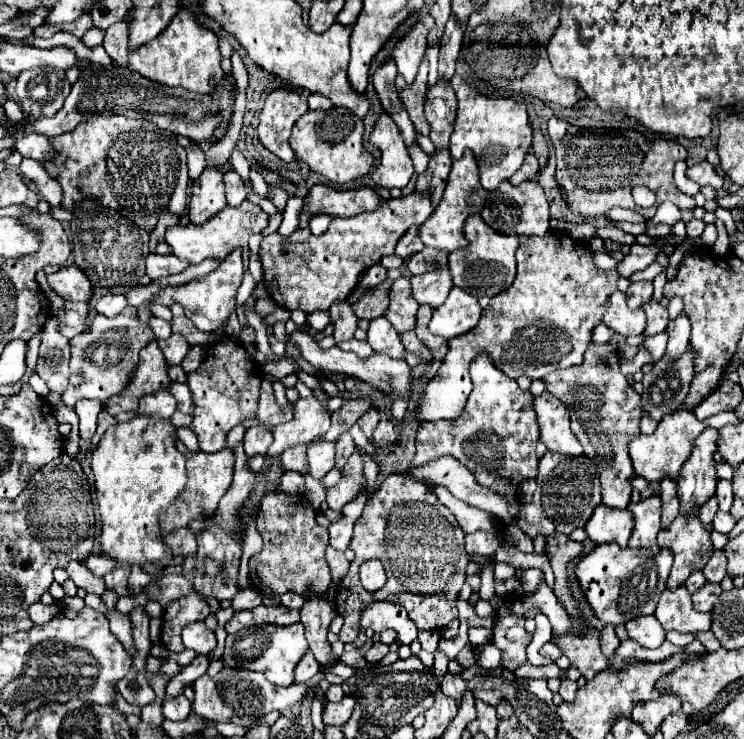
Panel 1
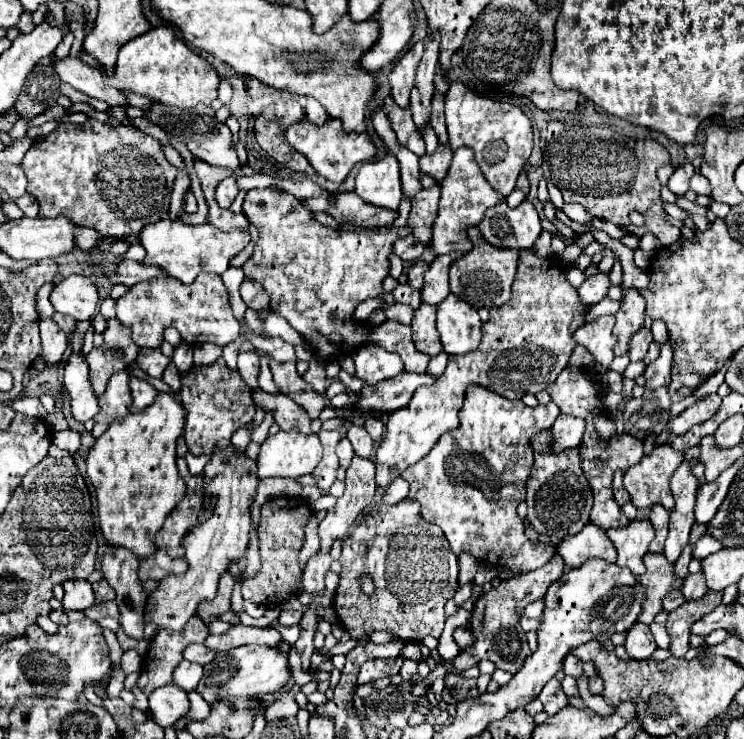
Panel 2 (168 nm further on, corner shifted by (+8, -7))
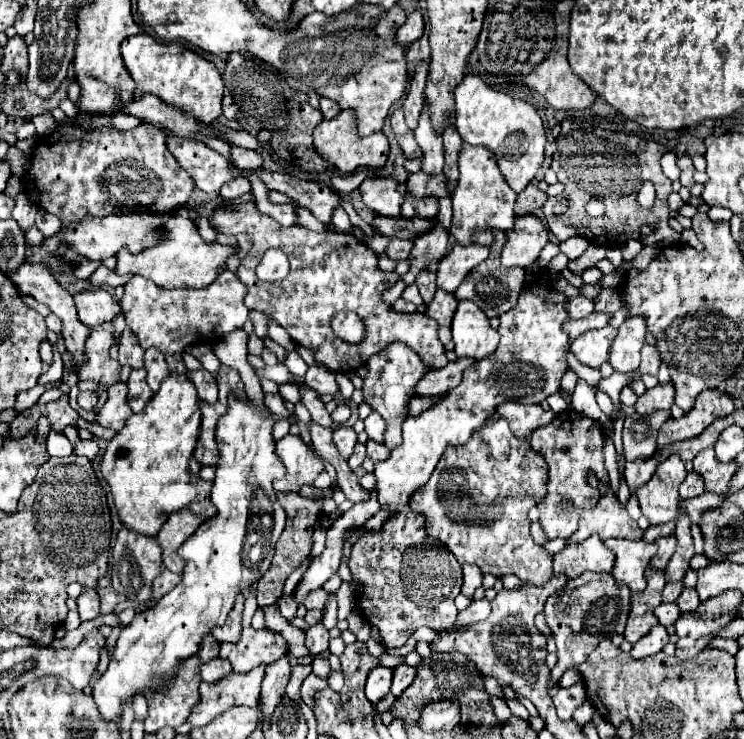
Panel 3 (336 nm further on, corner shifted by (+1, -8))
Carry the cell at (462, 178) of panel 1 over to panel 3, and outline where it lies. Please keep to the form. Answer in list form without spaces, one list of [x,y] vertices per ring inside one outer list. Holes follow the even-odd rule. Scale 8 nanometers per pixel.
[[[462,144],[460,158],[458,158],[458,168],[460,168],[460,178],[456,184],[456,190],[452,194],[452,204],[454,204],[454,216],[452,216],[452,226],[450,234],[456,238],[458,244],[468,246],[472,242],[490,246],[494,240],[492,230],[512,230],[514,228],[514,202],[516,202],[516,192],[506,184],[502,172],[498,172],[498,164],[494,160],[494,152],[490,148],[482,146],[470,146]]]

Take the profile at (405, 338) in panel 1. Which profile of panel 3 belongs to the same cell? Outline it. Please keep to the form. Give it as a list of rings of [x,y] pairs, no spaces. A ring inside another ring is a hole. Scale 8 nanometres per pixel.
[[[250,202],[232,204],[230,208],[226,204],[216,204],[208,220],[216,232],[242,230],[250,236],[252,248],[236,272],[242,284],[248,286],[246,306],[274,318],[294,342],[300,342],[304,348],[314,350],[316,360],[322,362],[328,370],[356,370],[358,366],[366,364],[372,354],[378,354],[386,344],[396,340],[406,342],[432,368],[444,368],[448,364],[446,350],[438,340],[438,322],[420,312],[396,316],[392,306],[382,300],[382,294],[398,282],[398,274],[380,272],[376,268],[378,254],[374,254],[354,234],[340,234],[332,230],[310,232],[302,226],[282,228],[272,218],[262,216]],[[268,248],[280,248],[290,260],[290,274],[276,284],[260,282],[254,272]],[[338,310],[348,310],[356,312],[360,318],[370,318],[370,336],[360,346],[350,346],[334,336],[330,320]]]

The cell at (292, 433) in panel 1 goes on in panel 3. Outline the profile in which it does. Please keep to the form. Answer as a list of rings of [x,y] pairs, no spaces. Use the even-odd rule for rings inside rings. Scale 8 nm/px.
[[[288,434],[282,440],[278,440],[276,442],[276,454],[282,458],[282,462],[284,462],[286,470],[288,470],[288,474],[286,474],[284,480],[276,480],[274,482],[274,490],[276,492],[298,492],[302,486],[312,484],[316,480],[316,476],[324,470],[324,464],[308,450],[308,446],[300,440],[300,436]]]

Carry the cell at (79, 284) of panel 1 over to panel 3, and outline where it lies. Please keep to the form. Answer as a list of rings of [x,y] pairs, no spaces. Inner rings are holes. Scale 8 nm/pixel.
[[[104,288],[84,290],[74,296],[74,302],[80,322],[88,328],[110,322],[116,314],[122,312],[118,300],[114,300],[112,294],[108,294]]]

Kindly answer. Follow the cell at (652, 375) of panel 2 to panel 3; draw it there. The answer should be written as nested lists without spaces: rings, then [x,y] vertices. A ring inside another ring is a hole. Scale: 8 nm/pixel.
[[[658,384],[652,390],[646,390],[638,402],[636,402],[636,414],[638,416],[648,416],[656,410],[670,410],[674,404],[674,386],[672,384]]]

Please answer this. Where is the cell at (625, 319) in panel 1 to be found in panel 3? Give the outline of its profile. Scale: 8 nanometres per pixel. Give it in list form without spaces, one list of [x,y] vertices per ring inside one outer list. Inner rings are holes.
[[[604,326],[600,330],[588,330],[570,344],[570,352],[590,368],[600,368],[608,360],[608,350],[618,330]]]

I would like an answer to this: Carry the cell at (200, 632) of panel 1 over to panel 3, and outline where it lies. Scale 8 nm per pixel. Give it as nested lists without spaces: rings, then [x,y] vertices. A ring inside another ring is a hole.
[[[216,658],[216,660],[208,662],[208,664],[202,664],[202,668],[200,668],[202,680],[208,682],[208,684],[214,684],[214,682],[226,678],[230,672],[232,672],[230,662],[228,660],[222,660],[222,658]]]

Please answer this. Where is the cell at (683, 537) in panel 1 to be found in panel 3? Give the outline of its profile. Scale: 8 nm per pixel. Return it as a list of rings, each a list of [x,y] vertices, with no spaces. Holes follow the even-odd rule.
[[[650,568],[646,570],[646,590],[632,596],[630,616],[628,616],[626,630],[624,630],[624,638],[628,642],[636,644],[642,636],[650,632],[652,626],[658,624],[654,616],[654,608],[660,604],[664,584],[666,584],[664,572],[656,572]]]

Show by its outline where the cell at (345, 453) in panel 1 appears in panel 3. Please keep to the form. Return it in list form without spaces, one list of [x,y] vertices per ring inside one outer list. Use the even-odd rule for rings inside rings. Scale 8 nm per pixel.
[[[356,444],[356,448],[354,448],[352,456],[348,458],[348,464],[350,464],[350,468],[352,468],[352,470],[356,470],[358,466],[362,466],[364,458],[366,458],[366,446],[364,446],[364,444]]]

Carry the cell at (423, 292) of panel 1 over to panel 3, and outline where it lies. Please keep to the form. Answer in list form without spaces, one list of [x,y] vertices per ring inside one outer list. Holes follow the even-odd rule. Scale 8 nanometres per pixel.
[[[454,244],[454,248],[438,264],[438,274],[436,274],[438,288],[446,292],[454,292],[464,280],[464,276],[488,258],[488,250],[490,250],[488,246],[480,246],[480,244],[470,244],[470,246]]]

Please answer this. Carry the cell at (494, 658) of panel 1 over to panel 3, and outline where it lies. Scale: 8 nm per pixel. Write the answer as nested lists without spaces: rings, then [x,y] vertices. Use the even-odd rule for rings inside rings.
[[[492,698],[492,706],[494,706],[494,714],[496,714],[496,718],[500,720],[500,722],[506,722],[512,714],[510,714],[510,708],[508,708],[508,704],[504,702],[504,700],[500,700],[500,698]]]

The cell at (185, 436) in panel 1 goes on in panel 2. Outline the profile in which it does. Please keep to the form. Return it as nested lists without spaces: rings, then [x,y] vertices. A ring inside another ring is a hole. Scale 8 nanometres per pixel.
[[[187,451],[187,455],[185,455],[185,461],[187,461],[187,465],[189,465],[189,471],[191,471],[191,475],[201,475],[201,473],[203,473],[203,469],[205,469],[205,465],[211,461],[211,457],[209,457],[209,455],[195,457],[193,453],[189,453],[189,451]]]

